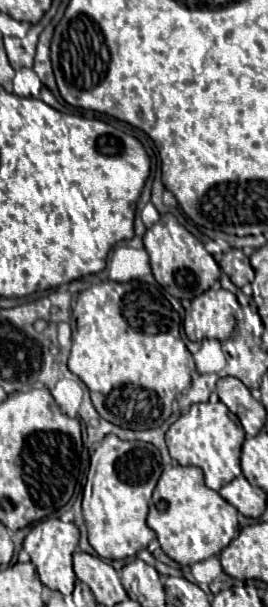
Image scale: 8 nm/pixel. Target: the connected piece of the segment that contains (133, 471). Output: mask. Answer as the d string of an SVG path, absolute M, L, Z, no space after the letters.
M108 434L91 455L87 481L83 489L82 512L88 528L88 542L106 560L136 556L154 538L146 524L152 490L162 474L160 450L148 442L126 442Z

